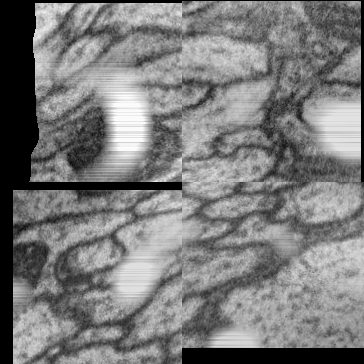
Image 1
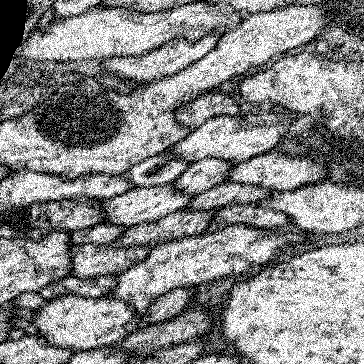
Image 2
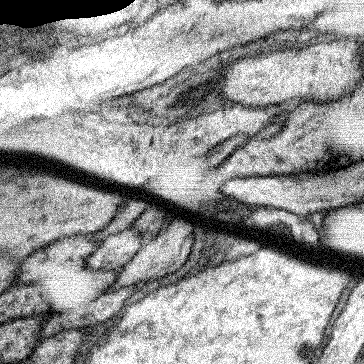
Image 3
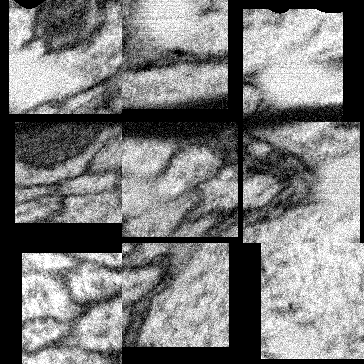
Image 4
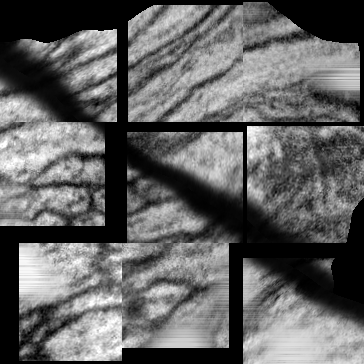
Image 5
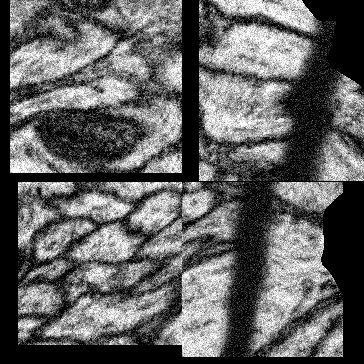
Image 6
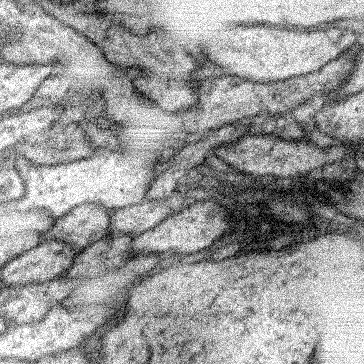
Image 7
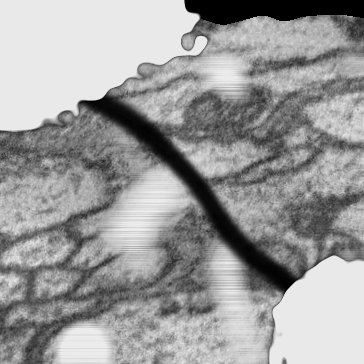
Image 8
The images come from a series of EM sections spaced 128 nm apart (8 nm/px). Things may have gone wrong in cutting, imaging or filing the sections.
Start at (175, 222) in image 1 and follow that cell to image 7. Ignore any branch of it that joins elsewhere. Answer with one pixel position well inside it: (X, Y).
(49, 261)

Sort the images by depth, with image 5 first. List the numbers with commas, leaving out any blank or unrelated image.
5, 2, 1, 4, 6, 7, 3, 8

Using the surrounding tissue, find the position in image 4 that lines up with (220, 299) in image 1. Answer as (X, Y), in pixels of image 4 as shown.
(169, 298)

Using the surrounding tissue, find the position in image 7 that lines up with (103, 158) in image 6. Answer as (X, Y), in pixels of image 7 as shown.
(67, 166)

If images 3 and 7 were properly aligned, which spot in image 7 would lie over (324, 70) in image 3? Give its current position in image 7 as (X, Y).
(350, 44)

